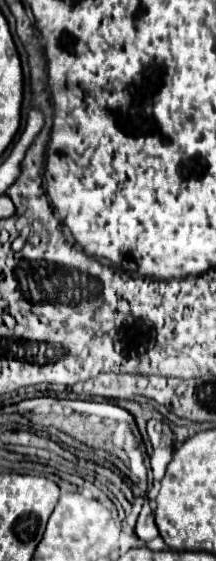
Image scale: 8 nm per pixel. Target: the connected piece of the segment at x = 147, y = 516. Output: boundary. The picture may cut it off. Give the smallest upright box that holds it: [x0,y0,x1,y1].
[136,502,158,542]

